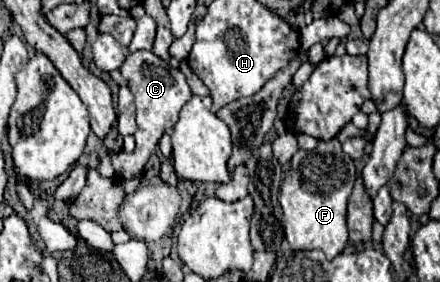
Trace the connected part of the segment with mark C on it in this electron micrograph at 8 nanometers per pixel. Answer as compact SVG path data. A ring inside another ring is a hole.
M132 52L124 64L120 66L120 72L128 80L128 88L134 94L134 104L136 104L136 122L144 124L144 134L136 134L136 150L132 154L118 154L114 158L114 170L120 178L132 180L132 178L142 178L146 162L150 154L156 150L156 144L160 136L166 132L166 128L172 128L178 122L178 114L182 106L190 100L192 90L188 92L188 82L186 76L180 70L174 70L168 62L160 60L152 52Z

